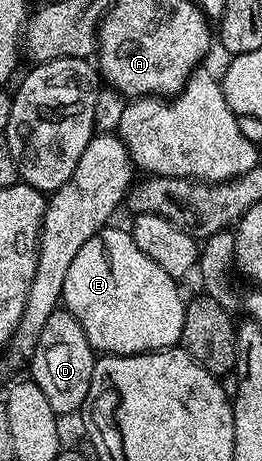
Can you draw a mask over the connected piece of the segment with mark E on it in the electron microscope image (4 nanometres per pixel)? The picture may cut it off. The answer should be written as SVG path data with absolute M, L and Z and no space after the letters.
M114 226L103 228L93 238L89 238L85 242L85 246L81 246L81 250L77 250L77 258L73 258L72 264L69 266L69 274L65 274L65 286L61 297L62 307L73 314L73 318L77 320L81 326L81 330L85 332L85 338L89 341L92 348L99 354L110 354L112 356L136 356L142 352L160 352L162 348L176 347L183 339L183 310L185 307L185 296L179 293L180 285L169 274L165 274L165 270L161 270L161 266L157 266L157 262L153 262L153 258L149 258L139 247L137 242L133 242L130 231Z

